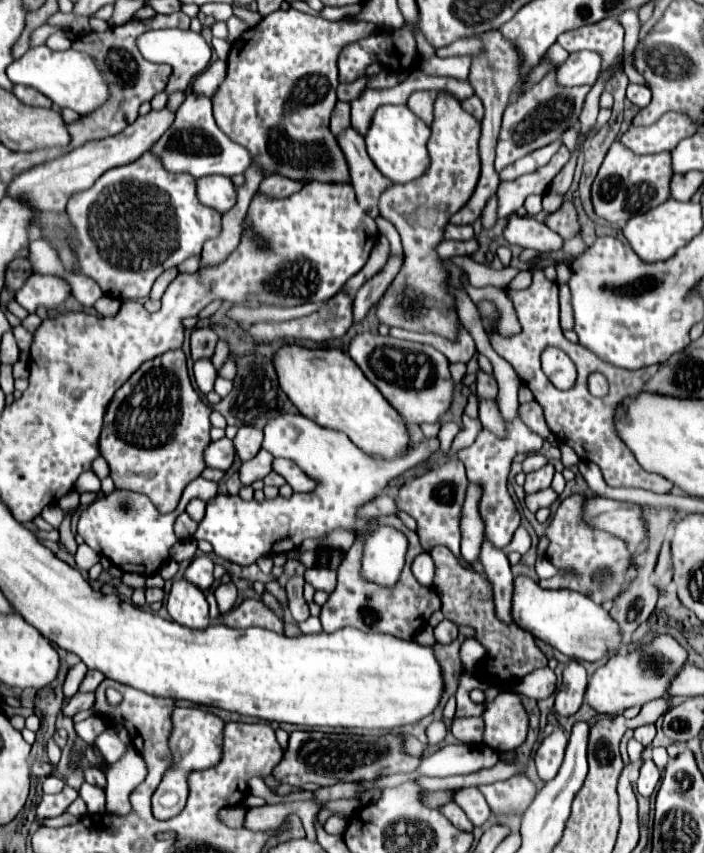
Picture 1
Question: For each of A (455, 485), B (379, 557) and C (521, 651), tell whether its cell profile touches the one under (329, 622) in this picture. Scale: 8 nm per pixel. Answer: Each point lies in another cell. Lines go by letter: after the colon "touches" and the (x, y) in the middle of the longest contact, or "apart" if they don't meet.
A: touches (419, 540)
B: touches (403, 564)
C: touches (438, 596)

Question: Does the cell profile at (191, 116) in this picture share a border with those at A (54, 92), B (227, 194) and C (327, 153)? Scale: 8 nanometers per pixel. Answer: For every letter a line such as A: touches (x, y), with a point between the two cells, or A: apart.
A: apart
B: touches (213, 174)
C: touches (228, 136)

